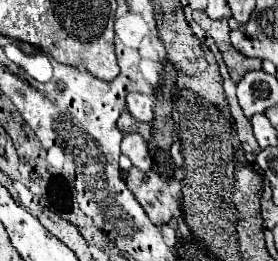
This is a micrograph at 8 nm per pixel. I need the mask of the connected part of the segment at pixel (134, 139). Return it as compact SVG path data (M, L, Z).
M126 134L124 136L124 140L122 140L122 154L128 156L132 160L132 164L138 170L142 170L142 172L146 172L150 168L150 164L152 164L152 158L148 154L148 146L142 140L140 134Z

